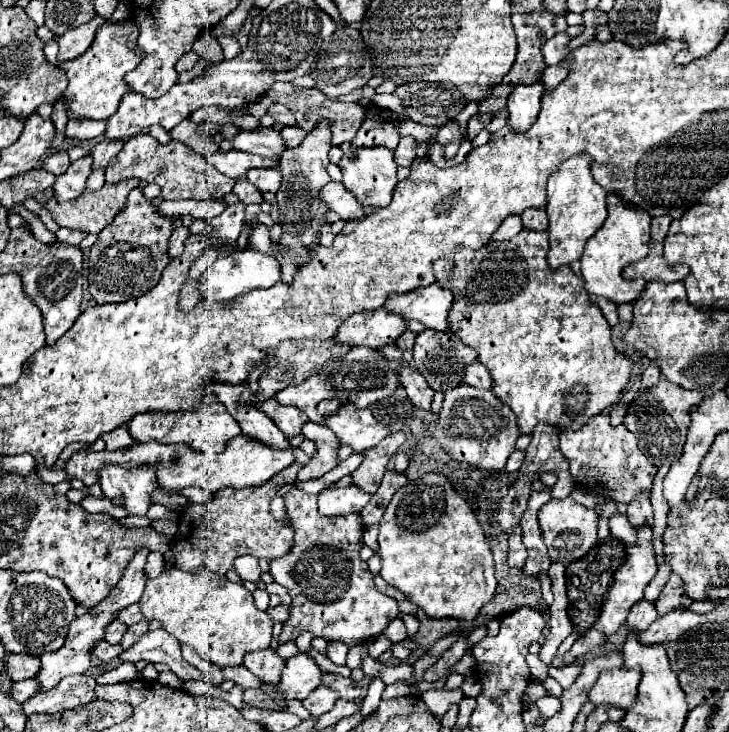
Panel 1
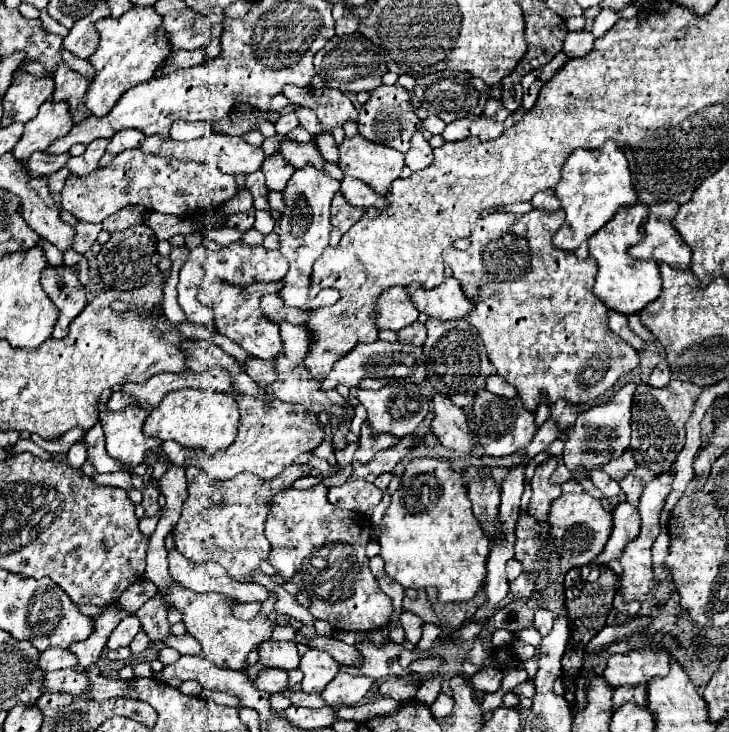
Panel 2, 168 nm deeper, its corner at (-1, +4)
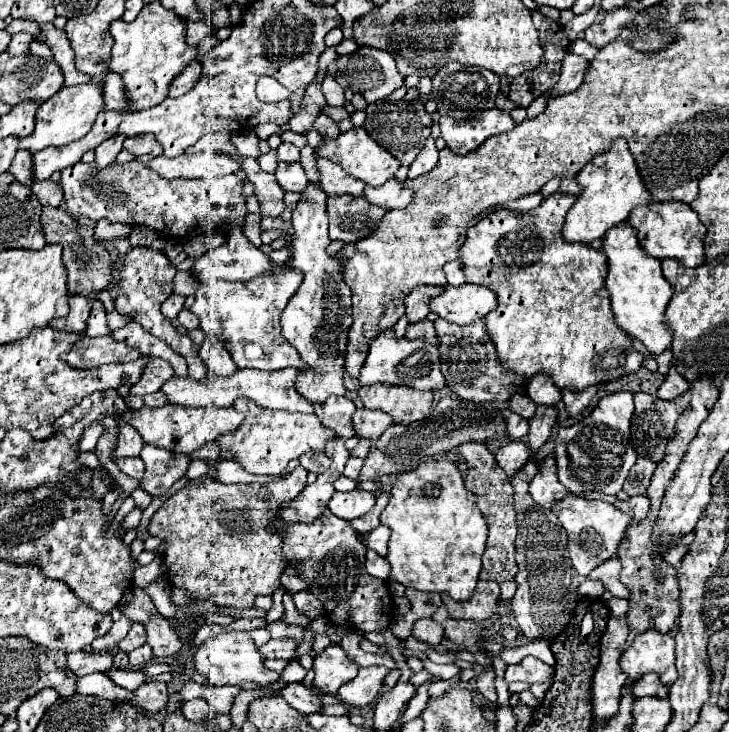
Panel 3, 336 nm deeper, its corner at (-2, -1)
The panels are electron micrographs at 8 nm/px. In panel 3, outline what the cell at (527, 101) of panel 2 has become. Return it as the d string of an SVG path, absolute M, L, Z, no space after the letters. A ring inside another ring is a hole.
M569 52L563 60L561 78L559 78L557 86L553 88L553 96L559 96L563 92L571 92L571 90L579 88L583 84L583 76L585 76L587 66L589 66L589 60L585 56L575 56Z

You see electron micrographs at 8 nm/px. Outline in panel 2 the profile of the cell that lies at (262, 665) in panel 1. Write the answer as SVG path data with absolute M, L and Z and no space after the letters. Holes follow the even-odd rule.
M264 641L258 645L258 655L260 655L260 663L266 667L276 667L276 669L296 669L298 667L298 651L296 651L296 643L288 643L288 641Z

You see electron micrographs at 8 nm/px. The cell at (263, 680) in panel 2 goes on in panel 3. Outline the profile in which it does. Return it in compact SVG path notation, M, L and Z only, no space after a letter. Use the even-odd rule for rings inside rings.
M295 682L295 684L289 684L285 690L283 690L283 698L295 706L297 710L301 710L303 714L315 714L315 712L321 712L321 694L315 690L315 688L307 688L303 686L301 682Z

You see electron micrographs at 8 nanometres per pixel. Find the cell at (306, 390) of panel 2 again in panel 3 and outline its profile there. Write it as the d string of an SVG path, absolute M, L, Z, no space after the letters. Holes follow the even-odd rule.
M309 184L303 194L307 200L297 204L297 208L293 210L293 220L291 220L293 228L295 228L295 234L291 236L293 250L295 250L291 266L297 270L303 270L305 278L303 278L303 284L299 286L299 290L295 292L295 296L289 300L287 308L283 310L281 326L283 326L283 334L285 334L287 342L303 356L303 362L307 362L311 366L309 370L301 370L301 374L299 374L299 392L309 402L323 402L323 400L327 400L327 396L333 396L333 394L345 396L345 384L343 384L345 352L347 352L347 334L353 324L351 290L341 278L341 266L337 262L331 262L331 258L327 254L327 246L331 244L331 240L327 236L327 214L325 214L327 194L321 188L315 188L313 184Z

